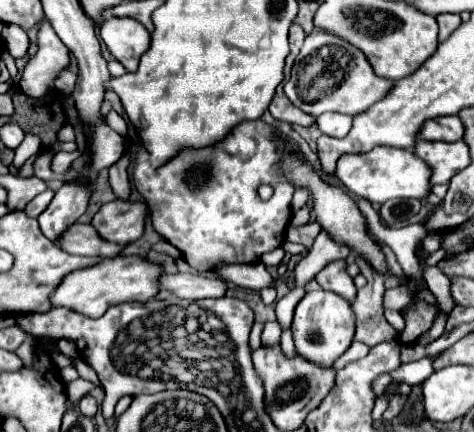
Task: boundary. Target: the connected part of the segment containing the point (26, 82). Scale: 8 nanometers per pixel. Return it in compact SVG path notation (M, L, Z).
M48 21L42 23L38 31L38 53L28 59L22 79L20 91L28 97L44 97L54 89L54 81L60 71L70 65L70 51L54 33Z

